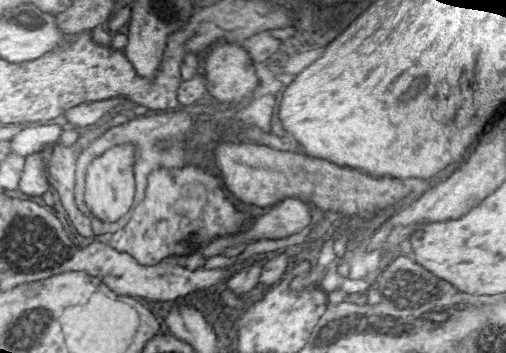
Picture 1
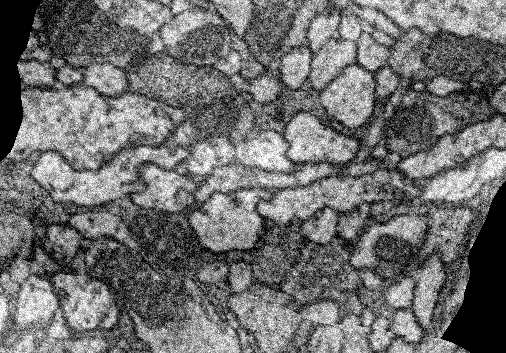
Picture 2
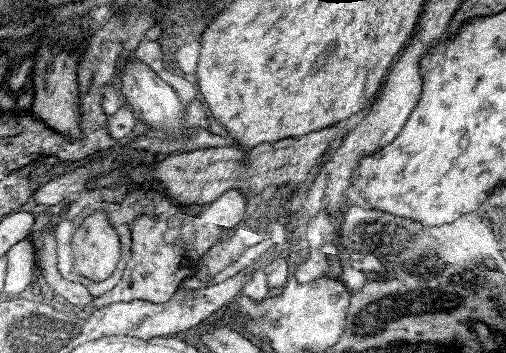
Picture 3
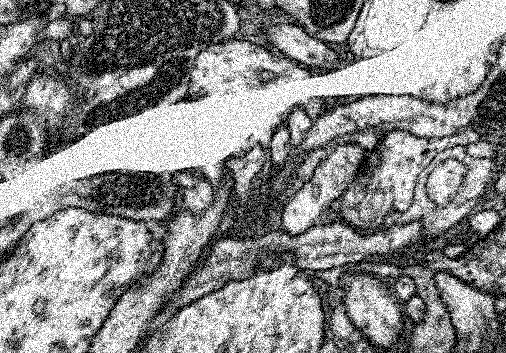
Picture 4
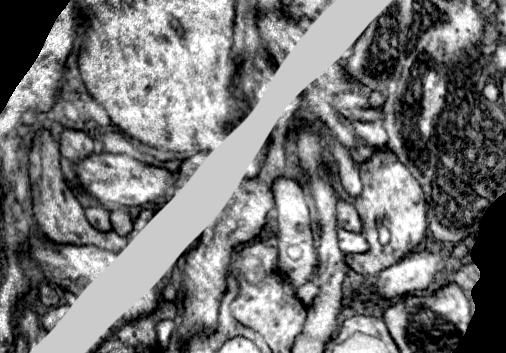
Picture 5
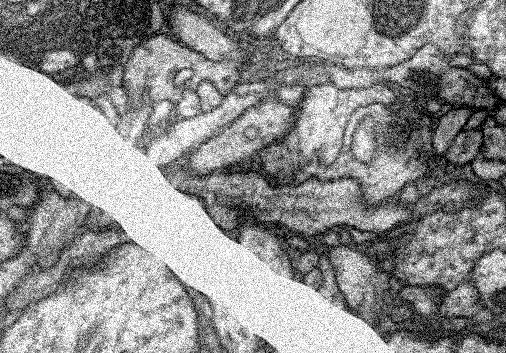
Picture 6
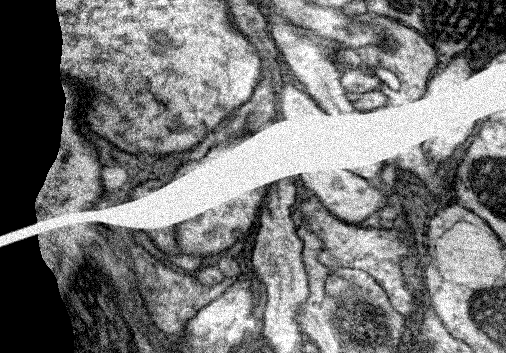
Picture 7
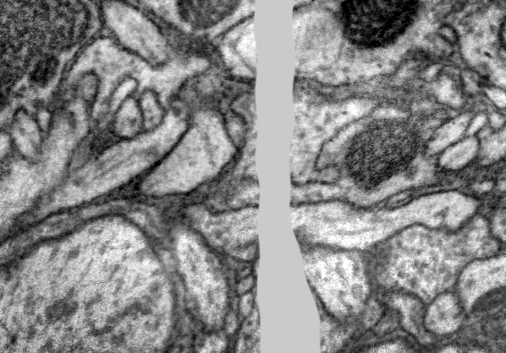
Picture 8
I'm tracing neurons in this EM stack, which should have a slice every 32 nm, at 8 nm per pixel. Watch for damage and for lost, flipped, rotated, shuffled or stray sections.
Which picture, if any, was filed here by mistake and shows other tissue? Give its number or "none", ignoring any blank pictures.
2

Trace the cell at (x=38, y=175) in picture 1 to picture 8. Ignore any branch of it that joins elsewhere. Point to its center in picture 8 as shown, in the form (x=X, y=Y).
(x=453, y=131)

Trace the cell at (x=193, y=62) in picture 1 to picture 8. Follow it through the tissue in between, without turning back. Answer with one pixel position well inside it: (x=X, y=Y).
(x=246, y=302)

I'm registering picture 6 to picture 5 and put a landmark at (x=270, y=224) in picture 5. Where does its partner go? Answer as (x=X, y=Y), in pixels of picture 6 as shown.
(x=235, y=167)

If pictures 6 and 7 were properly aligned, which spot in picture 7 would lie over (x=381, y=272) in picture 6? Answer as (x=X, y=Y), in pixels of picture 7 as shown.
(x=226, y=347)

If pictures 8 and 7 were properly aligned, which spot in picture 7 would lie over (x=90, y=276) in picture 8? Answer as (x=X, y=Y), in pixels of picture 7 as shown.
(x=199, y=61)

